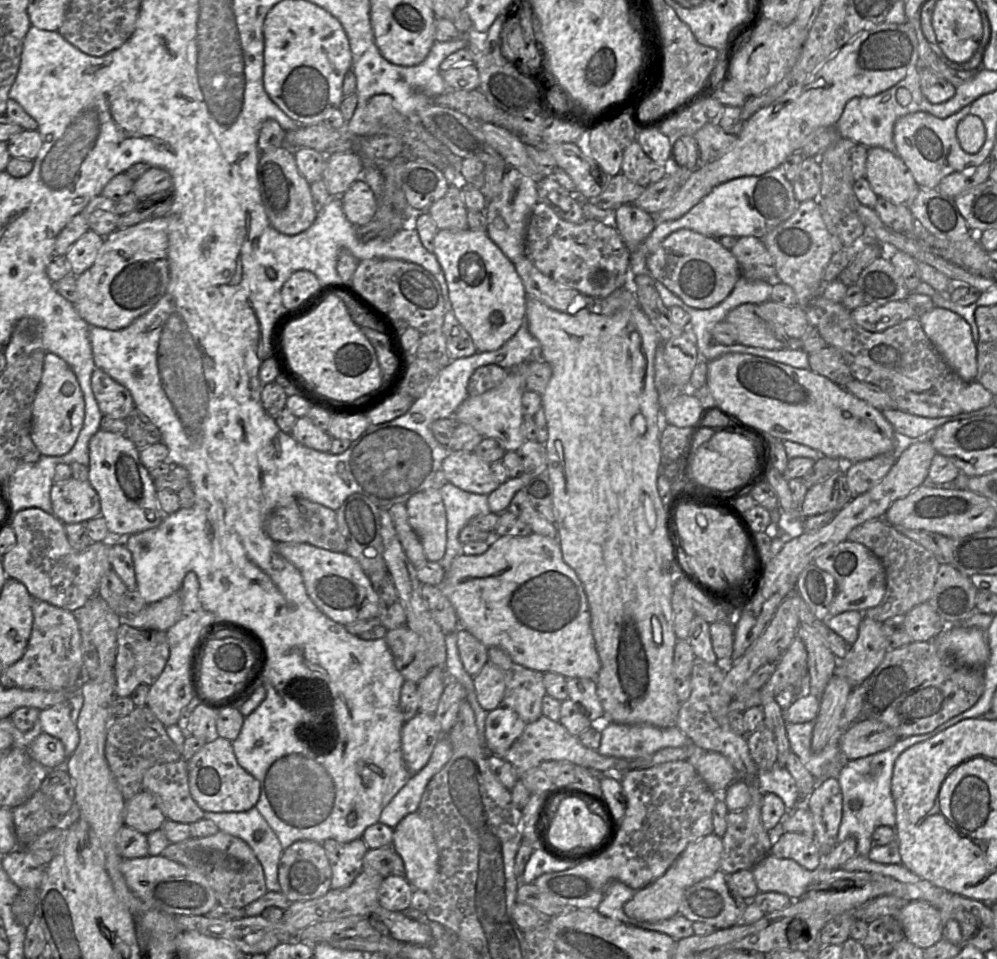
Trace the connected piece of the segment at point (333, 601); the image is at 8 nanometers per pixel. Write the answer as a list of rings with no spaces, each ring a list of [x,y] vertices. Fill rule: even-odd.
[[[276,542],[275,550],[300,571],[309,597],[330,619],[345,626],[358,620],[377,618],[379,596],[374,590],[367,573],[356,559],[347,553],[329,551],[308,543]]]

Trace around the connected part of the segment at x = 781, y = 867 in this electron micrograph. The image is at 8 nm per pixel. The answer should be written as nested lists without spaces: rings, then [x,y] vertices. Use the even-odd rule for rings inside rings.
[[[770,853],[751,871],[759,892],[778,892],[792,900],[802,898],[814,883],[814,872],[791,859],[777,858]]]

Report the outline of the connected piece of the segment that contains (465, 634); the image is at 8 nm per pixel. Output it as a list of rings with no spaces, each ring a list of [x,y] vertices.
[[[464,628],[457,630],[457,648],[463,667],[471,677],[488,662],[488,648]]]

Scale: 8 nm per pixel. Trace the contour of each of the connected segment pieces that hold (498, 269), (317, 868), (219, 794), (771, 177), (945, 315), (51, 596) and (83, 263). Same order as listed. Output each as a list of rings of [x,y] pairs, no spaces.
[[[438,230],[434,238],[434,255],[446,278],[452,311],[463,328],[469,333],[477,352],[499,349],[520,328],[525,313],[527,293],[512,263],[489,238],[486,231]]]
[[[311,840],[294,842],[284,849],[278,865],[280,892],[291,902],[319,898],[331,889],[331,867],[321,844]]]
[[[217,737],[188,760],[189,790],[204,812],[239,812],[253,808],[260,798],[259,781],[244,770],[233,751],[232,741]]]
[[[780,167],[760,176],[743,176],[721,183],[681,218],[657,222],[650,235],[635,251],[630,252],[631,280],[635,275],[649,274],[646,266],[647,257],[666,237],[679,229],[690,229],[716,239],[724,236],[763,238],[790,218],[798,205],[792,182],[785,177]]]
[[[934,307],[919,318],[922,329],[942,359],[962,380],[971,382],[977,376],[977,348],[969,324],[958,314]]]
[[[26,508],[12,518],[16,543],[2,556],[7,577],[21,582],[33,598],[73,612],[98,594],[102,576],[111,569],[110,546],[92,542],[85,550],[77,551],[68,542],[64,523],[53,513],[39,508]]]
[[[89,229],[68,250],[65,257],[71,264],[72,274],[79,276],[88,270],[97,258],[104,238]]]

